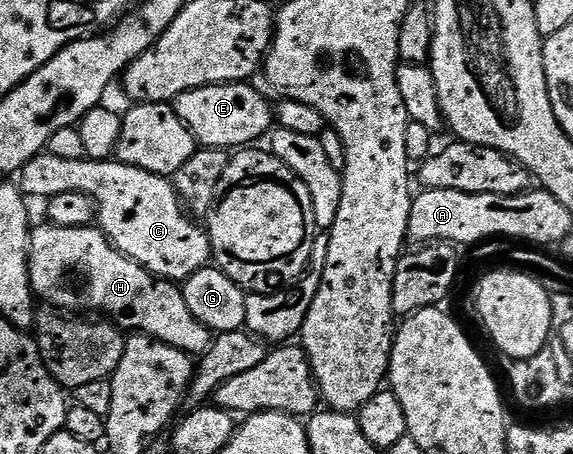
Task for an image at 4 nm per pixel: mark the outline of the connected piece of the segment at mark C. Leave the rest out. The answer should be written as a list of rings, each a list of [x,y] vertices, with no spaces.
[[[41,154],[19,173],[18,187],[28,198],[47,198],[67,192],[86,194],[96,205],[95,219],[108,241],[159,279],[183,282],[209,263],[212,247],[207,231],[201,225],[199,228],[196,225],[199,223],[185,212],[167,176],[121,164],[115,158],[71,160]]]

